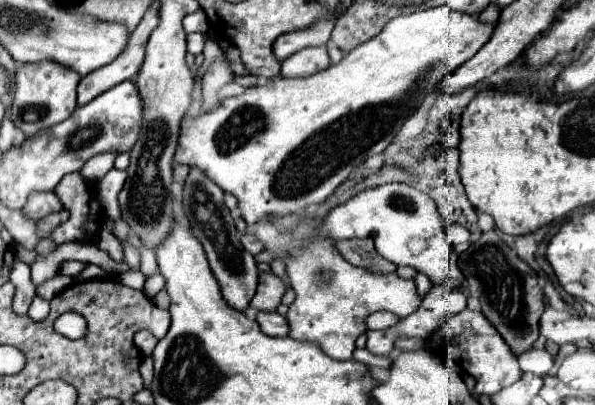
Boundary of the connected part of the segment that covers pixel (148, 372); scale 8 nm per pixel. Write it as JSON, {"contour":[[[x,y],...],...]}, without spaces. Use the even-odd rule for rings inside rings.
{"contour":[[[151,356],[144,358],[140,365],[139,371],[144,380],[144,388],[149,388],[154,378],[154,366]]]}

